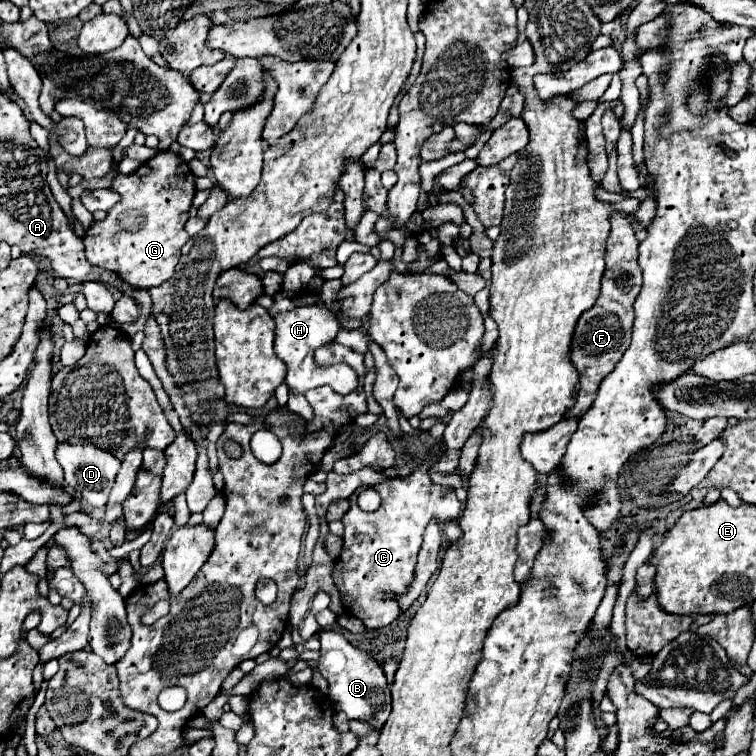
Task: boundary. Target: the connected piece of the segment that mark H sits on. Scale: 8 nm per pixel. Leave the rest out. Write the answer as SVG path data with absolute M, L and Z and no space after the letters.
M303 290L295 296L281 296L275 294L275 306L269 314L275 318L275 352L287 364L287 378L291 394L305 394L311 388L329 384L339 394L349 394L357 388L357 374L347 364L335 364L327 368L319 368L313 360L313 352L331 342L339 332L339 324L335 322L333 314L327 308L313 308L319 302L319 294L311 290Z

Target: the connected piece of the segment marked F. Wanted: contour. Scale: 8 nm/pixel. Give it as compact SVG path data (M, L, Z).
M623 216L611 218L611 234L607 238L605 262L607 270L601 280L601 294L593 308L585 310L577 320L569 358L579 372L579 392L573 408L567 410L565 418L579 418L591 408L601 380L615 368L623 352L631 342L631 324L633 324L633 302L641 290L641 270L637 266L637 238L633 228Z

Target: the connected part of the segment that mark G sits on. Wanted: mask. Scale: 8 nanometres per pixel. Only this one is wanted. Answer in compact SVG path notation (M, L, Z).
M159 152L147 164L143 164L137 172L129 176L117 174L113 190L119 192L123 200L107 212L105 220L95 221L87 230L87 234L83 236L87 260L95 266L119 274L125 282L137 288L153 288L163 284L165 280L173 276L175 266L181 258L181 248L189 240L189 234L183 228L183 224L189 218L191 200L195 194L195 178L189 166L179 158L179 154Z

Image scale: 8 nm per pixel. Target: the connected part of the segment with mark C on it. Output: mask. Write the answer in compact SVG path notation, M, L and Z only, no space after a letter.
M423 464L405 478L387 478L383 484L373 486L381 496L381 506L375 512L363 512L357 500L349 500L349 510L343 516L343 550L335 560L333 582L343 606L369 630L383 628L401 614L399 602L385 598L385 594L395 592L401 596L409 592L427 524L431 520L445 524L457 520L461 514L461 502L453 488L433 484L427 470L429 466Z

